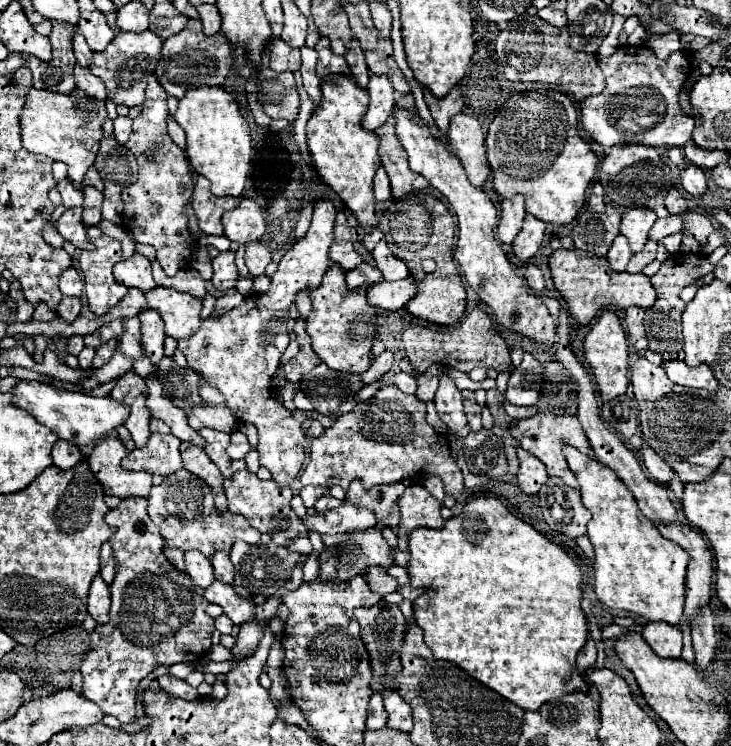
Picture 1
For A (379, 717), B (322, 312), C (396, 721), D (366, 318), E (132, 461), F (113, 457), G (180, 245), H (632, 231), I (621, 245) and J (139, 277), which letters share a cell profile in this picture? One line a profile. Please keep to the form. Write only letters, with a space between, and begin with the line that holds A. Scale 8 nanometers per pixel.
A
B D
C
E
F
G
H
I
J

